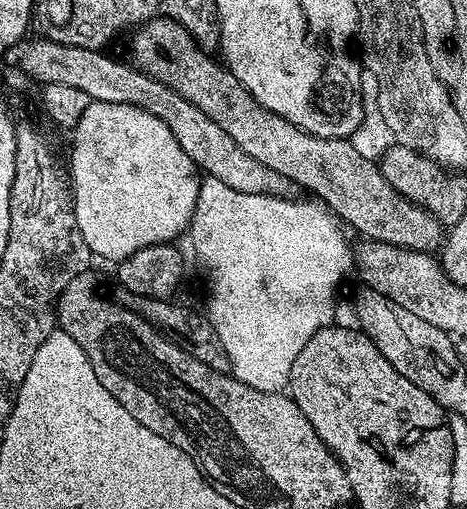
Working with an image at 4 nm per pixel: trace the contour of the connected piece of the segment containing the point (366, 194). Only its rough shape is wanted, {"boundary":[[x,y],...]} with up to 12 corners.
{"boundary":[[172,17],[134,68],[201,107],[245,155],[360,238],[431,253],[444,226],[350,140],[260,107]]}

